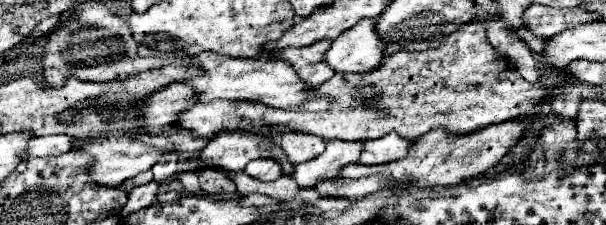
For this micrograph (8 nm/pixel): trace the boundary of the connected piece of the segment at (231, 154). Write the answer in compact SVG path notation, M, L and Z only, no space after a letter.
M220 133L208 141L198 161L216 165L222 171L238 173L254 159L276 159L282 165L282 173L292 175L294 165L284 157L280 145L256 137L256 133Z

